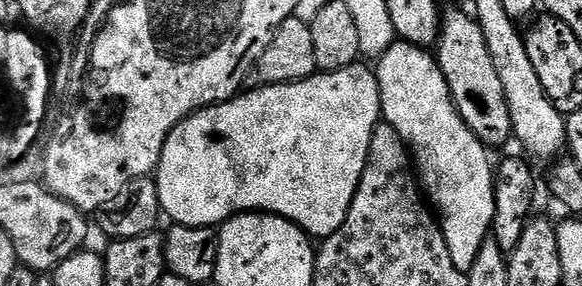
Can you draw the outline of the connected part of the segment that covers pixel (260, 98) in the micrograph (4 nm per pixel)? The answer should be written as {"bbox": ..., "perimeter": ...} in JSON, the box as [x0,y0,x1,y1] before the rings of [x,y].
{"bbox":[157,64,381,239],"perimeter":[[[363,64],[346,66],[330,72],[316,72],[300,82],[286,82],[280,86],[257,86],[240,92],[228,102],[218,102],[215,106],[207,106],[195,114],[189,115],[165,140],[165,148],[159,157],[157,167],[157,185],[159,188],[159,209],[177,226],[209,226],[218,227],[228,222],[237,214],[276,214],[279,218],[287,218],[302,228],[312,239],[328,238],[341,224],[345,224],[345,216],[349,212],[349,204],[353,204],[353,196],[357,192],[357,184],[361,180],[361,172],[365,172],[365,160],[369,156],[369,140],[373,140],[373,128],[381,121],[379,109],[379,82],[375,78],[375,70],[366,70]]]}

